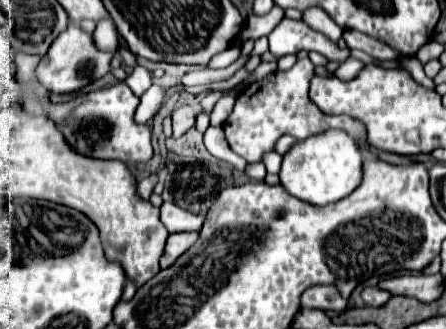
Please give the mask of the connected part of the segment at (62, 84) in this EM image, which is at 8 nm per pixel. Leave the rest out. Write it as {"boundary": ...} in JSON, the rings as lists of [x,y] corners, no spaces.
{"boundary":[[[70,23],[68,29],[50,45],[48,53],[40,59],[36,67],[36,79],[52,93],[72,93],[104,77],[110,71],[110,59],[112,59],[112,53],[100,51],[94,45],[92,35],[82,31],[76,23]]]}

